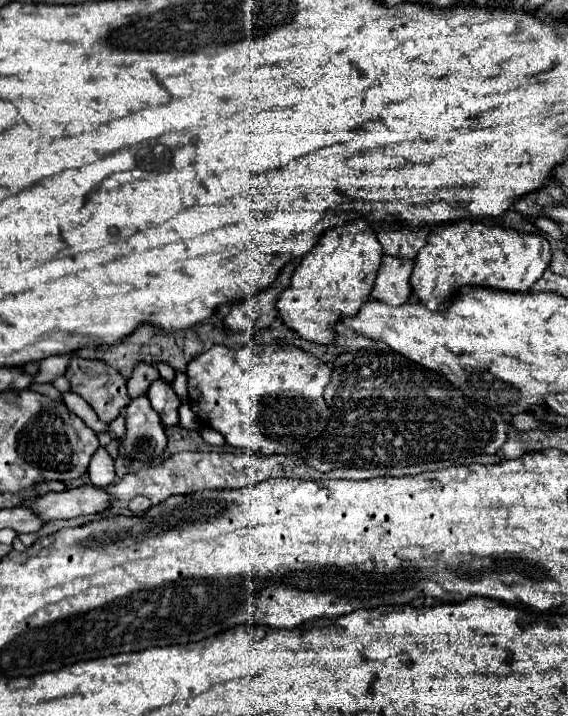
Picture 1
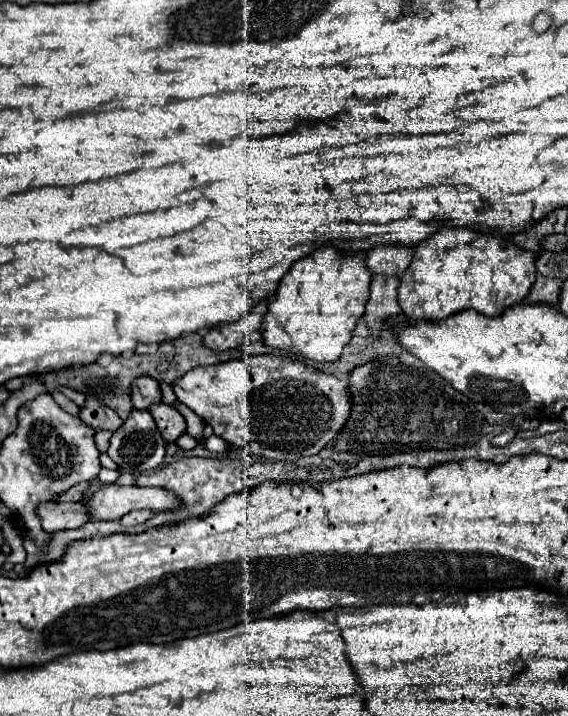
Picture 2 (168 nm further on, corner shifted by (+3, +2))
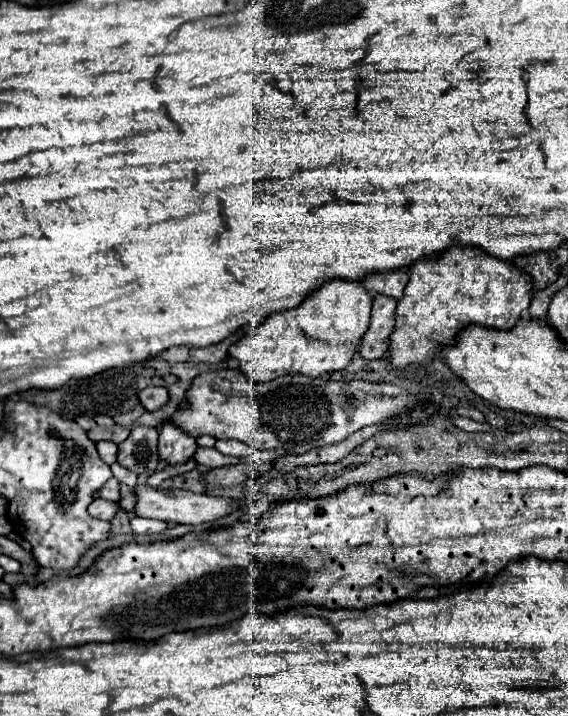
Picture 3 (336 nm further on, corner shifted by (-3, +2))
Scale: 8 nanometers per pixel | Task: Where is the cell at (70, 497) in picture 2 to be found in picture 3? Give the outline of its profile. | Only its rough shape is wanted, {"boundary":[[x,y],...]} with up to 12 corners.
{"boundary":[[116,478],[104,484],[96,496],[118,502],[120,484]]}

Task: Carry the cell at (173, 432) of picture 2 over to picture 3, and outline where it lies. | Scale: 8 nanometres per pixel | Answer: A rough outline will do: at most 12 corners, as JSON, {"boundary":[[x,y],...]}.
{"boundary":[[170,422],[160,428],[158,454],[184,464],[196,454],[196,440]]}

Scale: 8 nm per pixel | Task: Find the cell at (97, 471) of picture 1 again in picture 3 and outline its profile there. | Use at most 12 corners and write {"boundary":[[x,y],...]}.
{"boundary":[[120,484],[121,507],[134,516],[136,503],[132,491]]}

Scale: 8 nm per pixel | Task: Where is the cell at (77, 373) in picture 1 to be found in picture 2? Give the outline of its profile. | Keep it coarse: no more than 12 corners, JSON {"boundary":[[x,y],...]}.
{"boundary":[[94,394],[86,404],[78,416],[96,430],[114,432],[122,420]]}

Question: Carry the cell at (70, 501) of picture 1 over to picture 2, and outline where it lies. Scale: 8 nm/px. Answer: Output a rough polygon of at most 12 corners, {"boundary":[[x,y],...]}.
{"boundary":[[108,484],[86,500],[92,520],[120,520],[130,510],[176,506],[162,488]]}

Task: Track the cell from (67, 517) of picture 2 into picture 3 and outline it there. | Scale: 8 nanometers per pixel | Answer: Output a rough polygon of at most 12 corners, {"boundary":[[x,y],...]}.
{"boundary":[[96,498],[88,512],[94,518],[112,520],[118,504]]}

